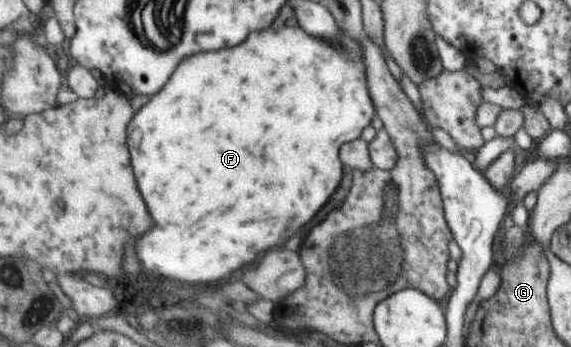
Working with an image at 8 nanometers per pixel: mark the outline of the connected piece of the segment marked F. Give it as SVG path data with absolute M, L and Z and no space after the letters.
M299 23L296 26L283 24L277 31L267 29L265 33L255 33L253 37L249 37L249 41L233 49L221 49L217 53L197 53L197 57L189 57L185 65L177 67L177 73L173 73L171 77L173 81L170 79L159 95L151 97L136 111L128 127L127 145L135 179L141 185L141 193L149 205L152 220L157 223L157 227L137 243L139 260L145 265L145 271L149 275L182 281L183 290L193 287L195 283L215 285L219 279L228 278L241 267L251 265L267 249L283 245L283 241L291 239L297 231L311 223L315 213L319 213L327 205L327 201L337 191L343 179L343 163L339 157L339 149L345 143L358 140L363 131L371 125L376 114L361 41L341 29L340 45L332 44L327 38L311 35Z

